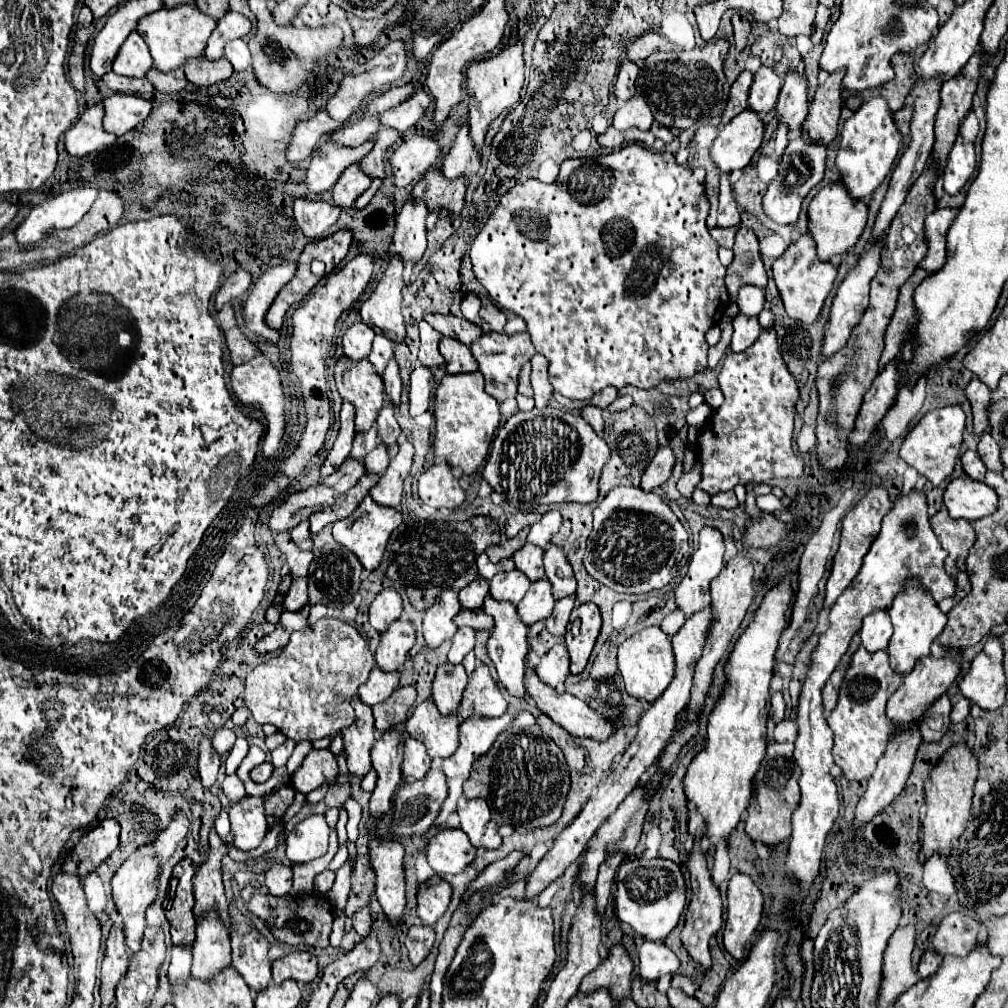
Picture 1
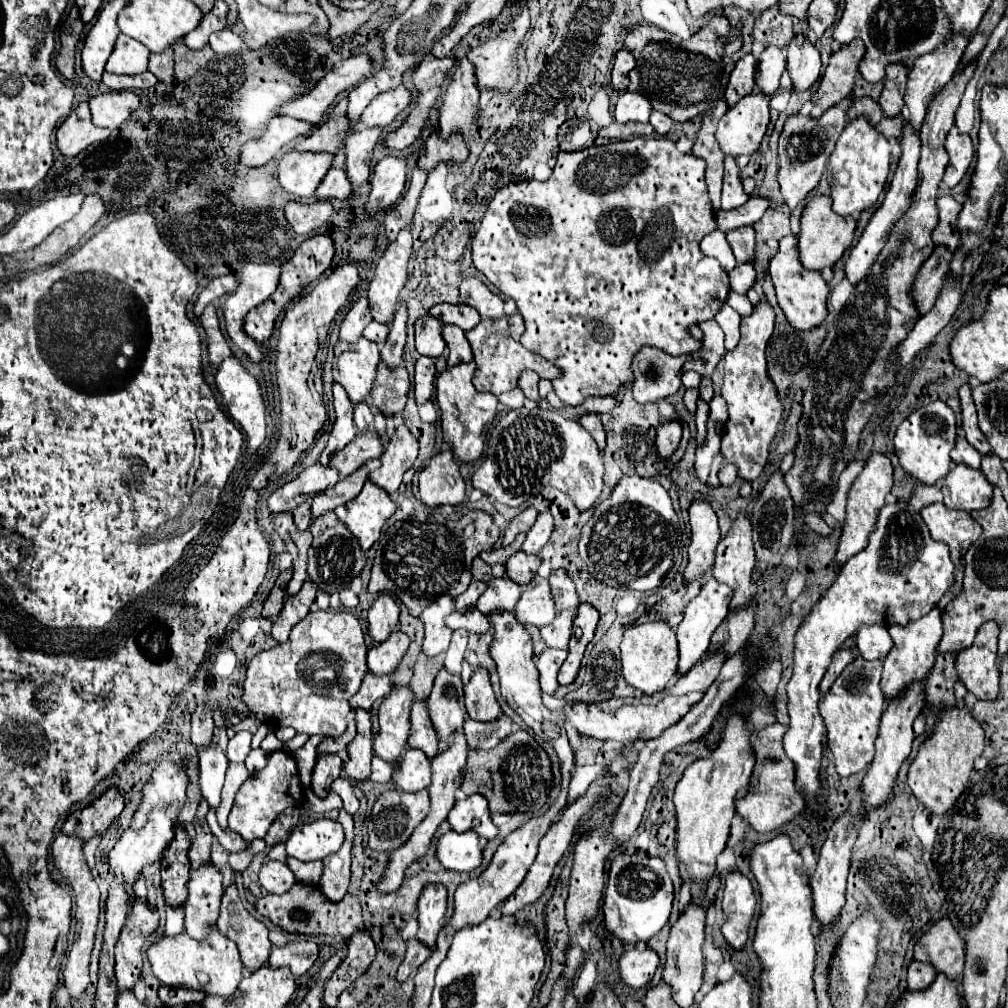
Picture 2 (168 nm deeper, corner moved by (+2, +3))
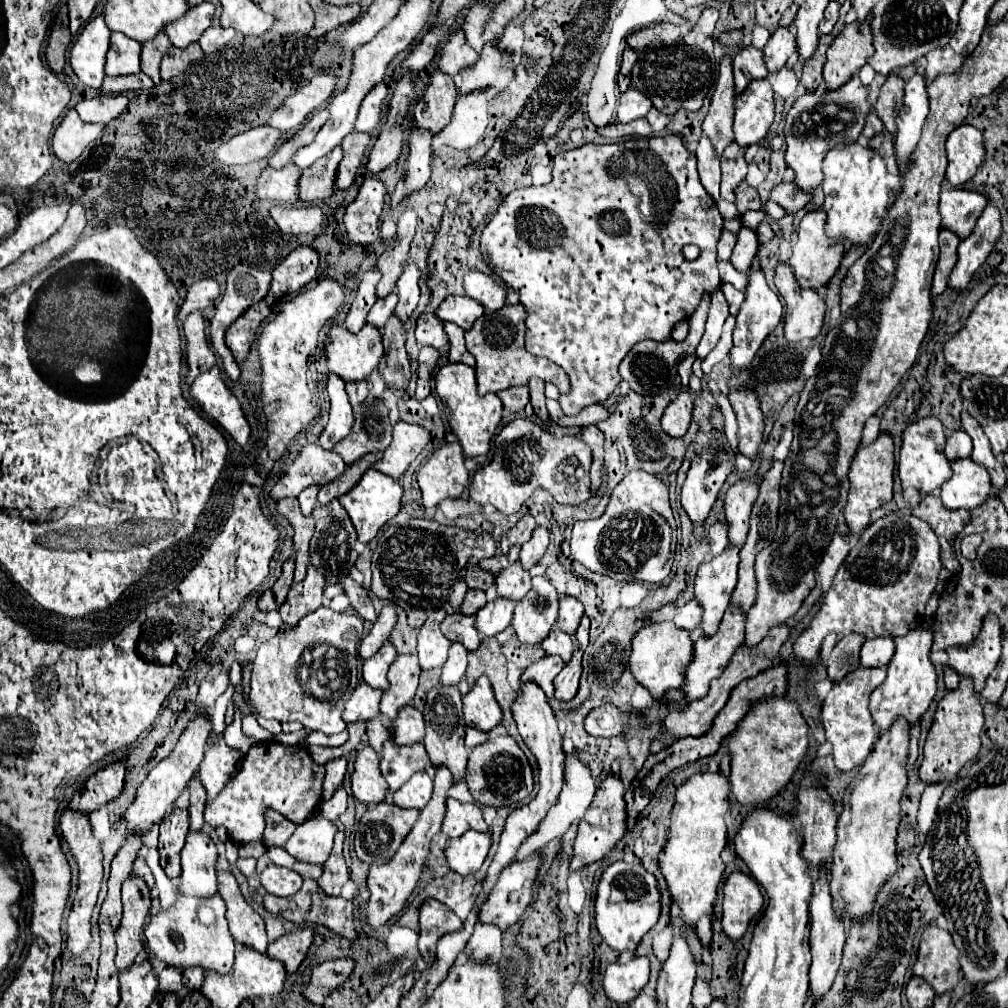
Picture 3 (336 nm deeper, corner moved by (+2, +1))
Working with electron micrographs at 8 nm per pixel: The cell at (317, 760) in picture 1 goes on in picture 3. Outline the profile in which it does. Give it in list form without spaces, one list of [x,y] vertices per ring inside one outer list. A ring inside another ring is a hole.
[[[336,758],[326,764],[326,778],[324,778],[324,792],[322,798],[330,800],[332,794],[340,788],[344,776],[346,776],[346,758]]]

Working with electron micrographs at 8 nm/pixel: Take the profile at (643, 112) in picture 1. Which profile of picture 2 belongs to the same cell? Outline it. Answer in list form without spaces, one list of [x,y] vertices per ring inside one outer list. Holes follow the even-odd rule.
[[[624,92],[616,102],[616,122],[648,122],[652,104],[638,92]]]

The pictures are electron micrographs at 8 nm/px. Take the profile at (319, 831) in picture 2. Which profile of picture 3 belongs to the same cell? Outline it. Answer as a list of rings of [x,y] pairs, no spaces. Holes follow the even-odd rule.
[[[314,816],[312,820],[308,820],[308,824],[296,826],[294,834],[288,838],[284,848],[296,860],[324,864],[330,856],[334,834],[336,834],[334,822],[322,816]]]

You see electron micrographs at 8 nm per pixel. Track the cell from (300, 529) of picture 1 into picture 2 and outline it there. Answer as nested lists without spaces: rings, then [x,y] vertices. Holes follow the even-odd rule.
[[[304,502],[300,508],[296,508],[296,510],[292,510],[292,516],[294,516],[294,524],[296,524],[296,528],[298,530],[308,530],[308,526],[310,526],[310,522],[312,522],[312,514],[310,514],[310,510],[308,510],[308,502]]]

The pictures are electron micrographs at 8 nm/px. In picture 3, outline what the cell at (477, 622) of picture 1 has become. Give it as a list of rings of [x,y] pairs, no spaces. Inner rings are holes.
[[[456,612],[452,616],[446,616],[440,628],[450,642],[460,642],[466,650],[476,650],[480,646],[480,634],[474,628],[474,616],[464,616]]]

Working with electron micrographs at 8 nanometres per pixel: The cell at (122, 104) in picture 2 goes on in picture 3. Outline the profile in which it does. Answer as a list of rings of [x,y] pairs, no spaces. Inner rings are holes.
[[[114,94],[114,96],[96,96],[90,100],[80,100],[74,110],[84,122],[108,124],[110,120],[118,118],[126,106],[128,98],[124,94]]]

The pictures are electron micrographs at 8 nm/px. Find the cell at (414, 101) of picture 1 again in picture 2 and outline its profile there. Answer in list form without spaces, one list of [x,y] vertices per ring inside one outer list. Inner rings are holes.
[[[398,86],[396,90],[384,92],[384,94],[376,96],[372,100],[372,104],[364,110],[360,126],[362,128],[374,128],[374,126],[386,128],[400,114],[404,114],[404,110],[410,106],[410,102],[412,102],[412,94],[404,86]]]

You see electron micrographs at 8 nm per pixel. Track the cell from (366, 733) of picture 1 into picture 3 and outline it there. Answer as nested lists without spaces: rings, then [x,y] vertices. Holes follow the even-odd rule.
[[[364,746],[362,752],[356,756],[354,774],[352,774],[352,796],[366,804],[368,808],[384,802],[388,784],[378,768],[378,754],[372,752],[372,748]]]

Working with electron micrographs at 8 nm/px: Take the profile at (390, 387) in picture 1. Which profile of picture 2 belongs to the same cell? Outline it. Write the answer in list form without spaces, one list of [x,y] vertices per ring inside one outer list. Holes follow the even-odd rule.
[[[400,302],[398,312],[390,324],[390,334],[382,348],[382,360],[388,368],[396,368],[402,362],[402,350],[406,344],[406,304]]]

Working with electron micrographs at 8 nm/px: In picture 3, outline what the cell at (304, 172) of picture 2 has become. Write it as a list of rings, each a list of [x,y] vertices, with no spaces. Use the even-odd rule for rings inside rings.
[[[288,164],[280,170],[266,166],[256,184],[256,198],[260,200],[278,200],[278,202],[296,202],[296,184],[300,180],[300,170],[294,164]]]

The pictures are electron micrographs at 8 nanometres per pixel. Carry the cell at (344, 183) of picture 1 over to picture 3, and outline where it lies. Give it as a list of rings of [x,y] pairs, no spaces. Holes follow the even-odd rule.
[[[336,146],[332,152],[316,160],[310,168],[302,170],[300,176],[300,188],[298,196],[304,202],[314,202],[314,200],[324,200],[330,198],[334,192],[334,178],[336,178],[336,164],[340,162],[340,146]]]

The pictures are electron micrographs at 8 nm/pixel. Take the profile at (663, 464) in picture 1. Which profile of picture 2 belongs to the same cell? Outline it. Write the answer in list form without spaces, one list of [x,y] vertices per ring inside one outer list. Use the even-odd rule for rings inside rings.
[[[666,422],[658,428],[658,434],[656,434],[656,448],[658,448],[658,460],[660,462],[666,462],[678,448],[680,444],[680,438],[682,438],[682,426],[680,422]]]

